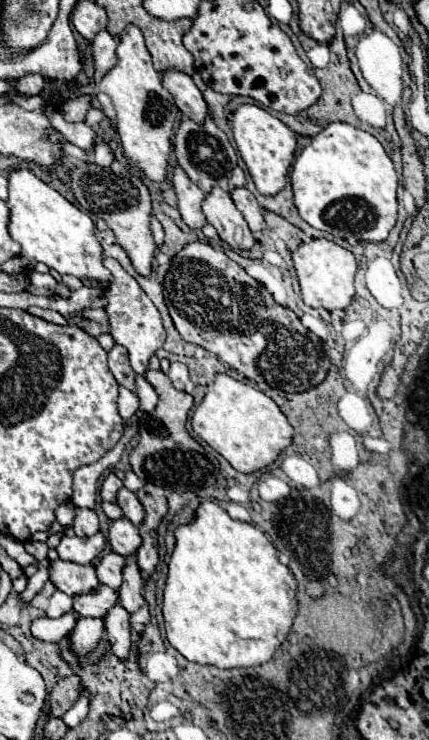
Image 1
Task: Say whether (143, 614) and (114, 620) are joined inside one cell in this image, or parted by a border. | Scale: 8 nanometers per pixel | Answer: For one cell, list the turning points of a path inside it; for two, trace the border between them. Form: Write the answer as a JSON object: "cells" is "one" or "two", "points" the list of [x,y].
{"cells":"two","points":[[131,615],[129,621],[130,626],[132,628]]}

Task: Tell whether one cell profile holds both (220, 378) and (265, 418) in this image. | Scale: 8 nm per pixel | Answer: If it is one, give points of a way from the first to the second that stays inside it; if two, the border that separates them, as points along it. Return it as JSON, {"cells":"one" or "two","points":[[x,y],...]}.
{"cells":"one","points":[[234,410]]}

